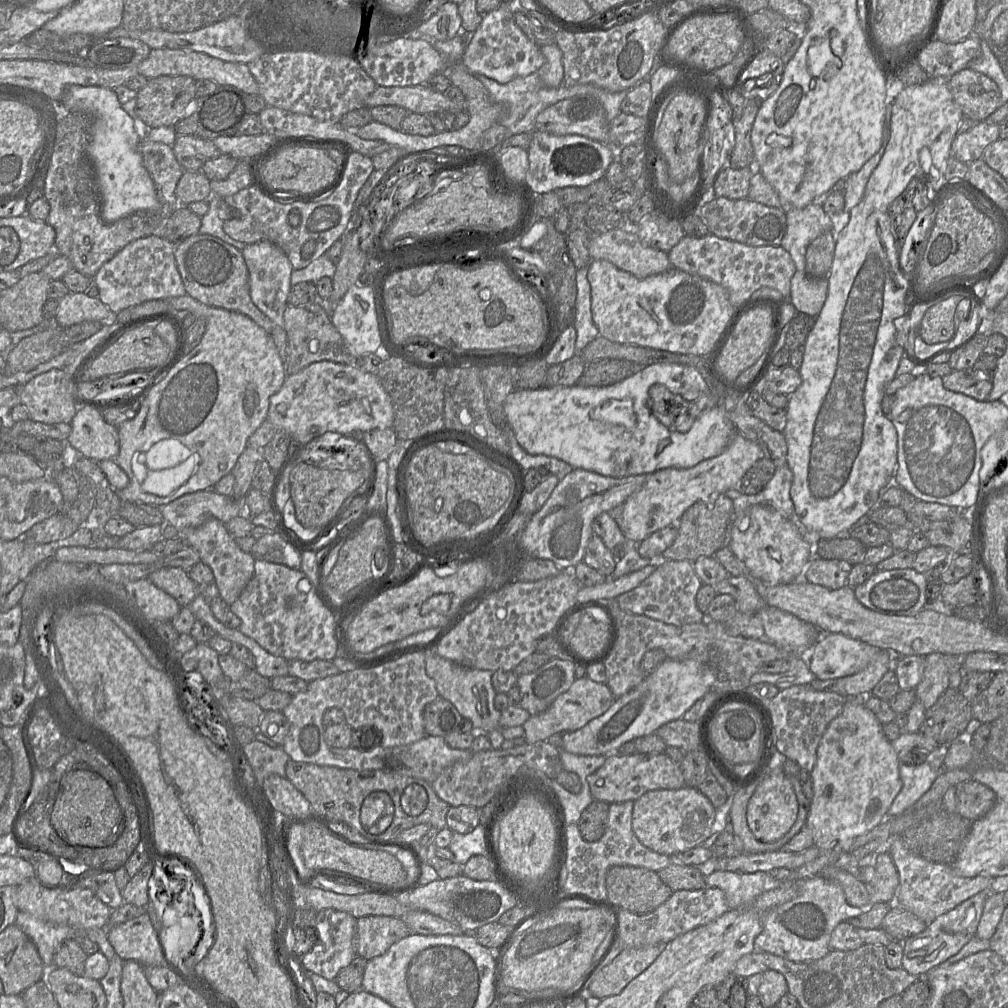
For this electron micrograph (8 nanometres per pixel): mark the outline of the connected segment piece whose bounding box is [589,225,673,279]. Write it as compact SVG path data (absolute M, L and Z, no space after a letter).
M628 225L591 234L589 254L591 260L607 260L639 279L673 268L667 252L643 244L635 229Z

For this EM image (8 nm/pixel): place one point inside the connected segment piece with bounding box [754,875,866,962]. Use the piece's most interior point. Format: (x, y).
(799, 930)

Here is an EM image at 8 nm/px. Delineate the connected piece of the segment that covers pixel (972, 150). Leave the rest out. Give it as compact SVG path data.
M980 121L972 129L957 134L952 142L950 156L970 163L982 158L985 148L999 139L999 125Z

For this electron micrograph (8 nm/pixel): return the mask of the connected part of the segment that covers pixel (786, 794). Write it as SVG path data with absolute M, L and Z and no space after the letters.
M768 769L756 783L747 805L747 823L753 835L762 842L774 842L788 833L798 814L798 801L790 781L781 769Z

